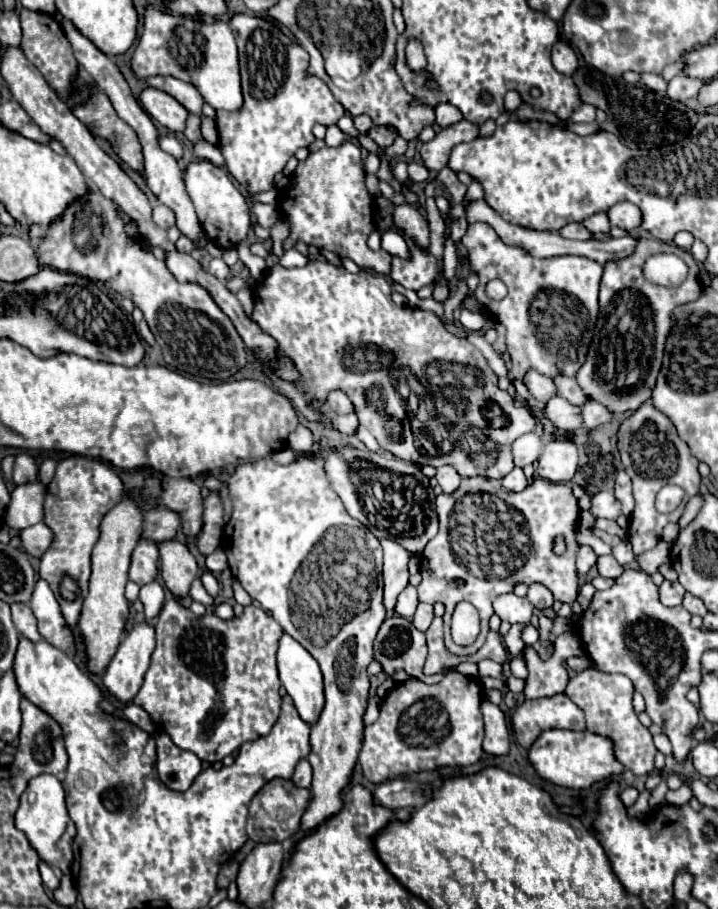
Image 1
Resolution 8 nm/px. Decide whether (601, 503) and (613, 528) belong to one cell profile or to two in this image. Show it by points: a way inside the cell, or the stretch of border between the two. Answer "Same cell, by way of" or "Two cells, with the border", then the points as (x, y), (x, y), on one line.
Two cells, with the border (597, 519), (602, 517), (616, 521)

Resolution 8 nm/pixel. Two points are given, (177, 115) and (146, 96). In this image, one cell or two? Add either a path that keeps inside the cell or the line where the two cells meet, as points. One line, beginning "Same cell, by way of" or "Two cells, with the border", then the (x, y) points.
Same cell, by way of (164, 98)

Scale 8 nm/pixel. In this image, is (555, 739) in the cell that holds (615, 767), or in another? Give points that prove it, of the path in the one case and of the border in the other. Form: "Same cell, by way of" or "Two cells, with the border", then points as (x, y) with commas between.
Same cell, by way of (585, 765), (565, 740)

